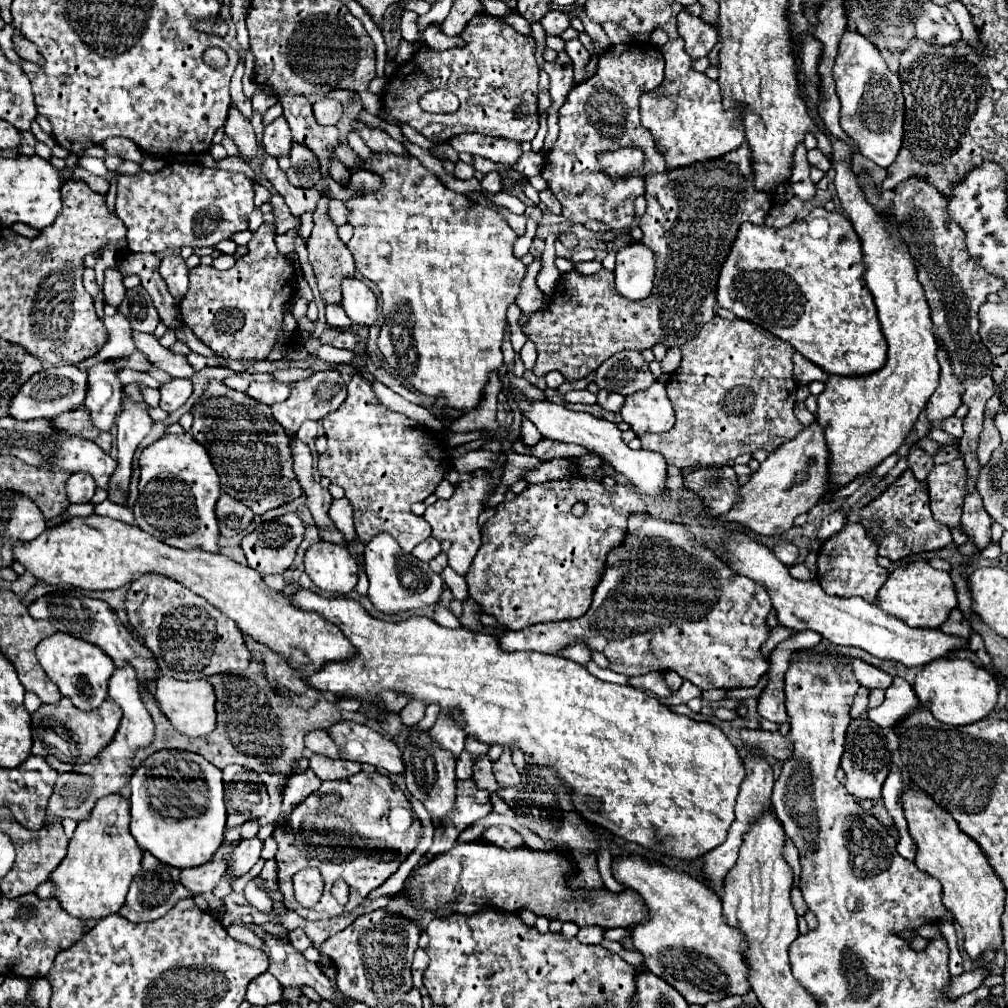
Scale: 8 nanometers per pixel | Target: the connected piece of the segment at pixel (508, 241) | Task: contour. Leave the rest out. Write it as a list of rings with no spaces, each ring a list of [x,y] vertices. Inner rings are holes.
[[[340,142],[334,148],[334,156],[348,170],[368,170],[382,178],[380,188],[356,188],[356,196],[344,202],[350,210],[348,224],[354,228],[348,250],[352,252],[356,270],[378,286],[382,298],[384,324],[378,334],[380,352],[398,372],[398,378],[410,382],[420,394],[434,400],[444,398],[450,410],[474,410],[480,404],[488,374],[502,366],[500,346],[506,328],[506,308],[514,304],[526,272],[526,266],[512,253],[516,242],[514,230],[496,210],[448,190],[414,156],[396,156],[384,150],[374,152],[372,158],[360,158],[348,142]],[[482,274],[486,276],[488,292],[492,290],[496,296],[472,296],[472,286],[474,282],[478,284],[478,278],[482,282]],[[408,338],[414,340],[414,348],[408,348]]]

